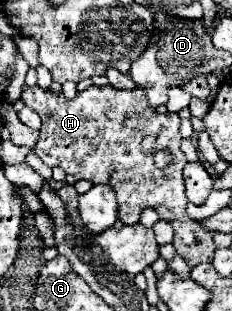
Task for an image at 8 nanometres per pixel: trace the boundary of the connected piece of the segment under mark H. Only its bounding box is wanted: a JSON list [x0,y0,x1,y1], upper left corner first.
[22,86,216,268]

